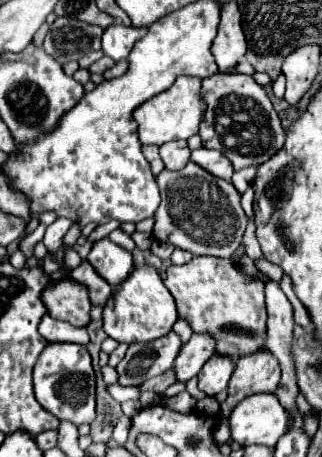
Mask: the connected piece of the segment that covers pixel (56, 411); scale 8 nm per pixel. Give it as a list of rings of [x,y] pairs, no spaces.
[[[50,343],[34,365],[34,393],[36,401],[58,421],[70,421],[76,427],[84,423],[92,425],[92,421],[96,419],[96,377],[88,349],[76,343]]]

